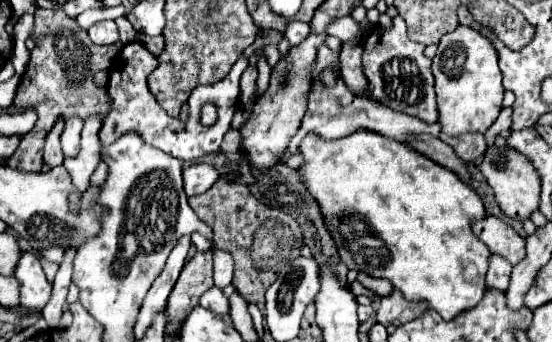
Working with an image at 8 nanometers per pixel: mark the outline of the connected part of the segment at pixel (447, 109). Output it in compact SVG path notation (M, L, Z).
M458 26L454 32L444 34L438 44L438 54L432 58L432 74L438 100L438 122L444 134L484 134L496 122L502 110L504 86L498 68L498 54L488 38L468 26Z

